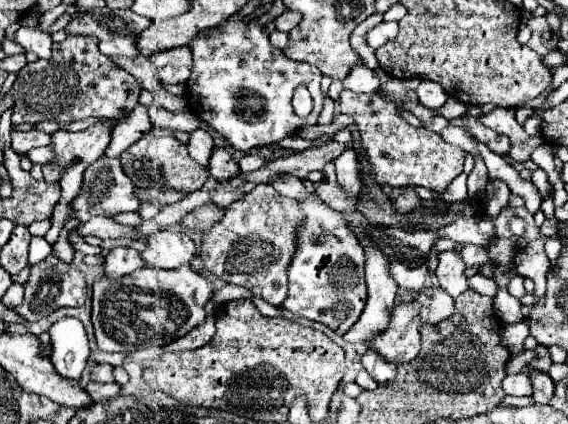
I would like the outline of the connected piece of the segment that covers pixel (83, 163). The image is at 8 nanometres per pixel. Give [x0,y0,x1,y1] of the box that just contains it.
[45,125,111,245]

